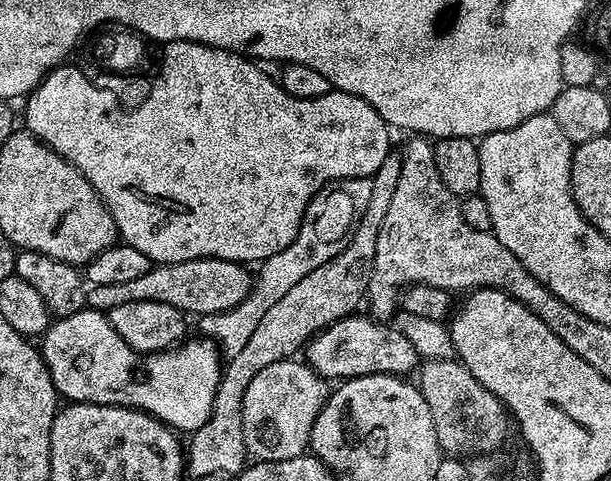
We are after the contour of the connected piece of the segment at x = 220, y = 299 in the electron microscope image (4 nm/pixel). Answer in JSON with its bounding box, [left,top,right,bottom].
[85,259,254,316]

